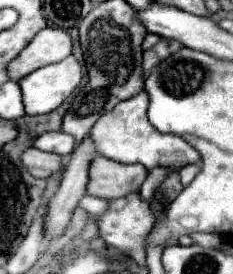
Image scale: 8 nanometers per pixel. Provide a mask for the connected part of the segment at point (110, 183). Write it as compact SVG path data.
M96 157L90 167L88 193L102 199L120 199L140 191L148 171L142 165L122 165L118 161Z

